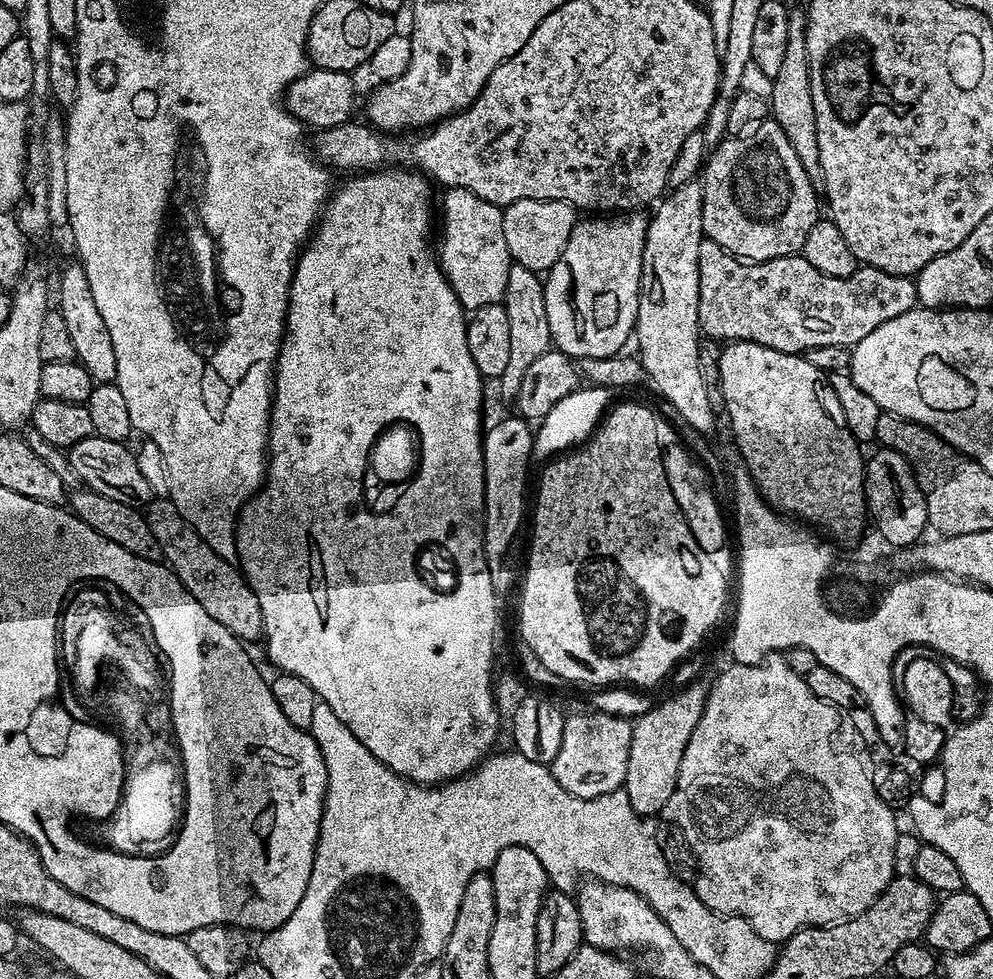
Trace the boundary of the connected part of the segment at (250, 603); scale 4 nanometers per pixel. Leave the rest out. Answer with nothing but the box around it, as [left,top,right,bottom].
[146,499,264,642]

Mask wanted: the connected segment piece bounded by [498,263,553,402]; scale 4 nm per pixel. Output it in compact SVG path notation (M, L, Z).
M513 263L506 278L502 303L510 321L510 362L498 377L498 384L500 384L501 394L508 399L508 402L512 402L515 401L518 390L522 386L526 369L553 347L550 322L546 322L544 280L537 273L526 270L526 266Z

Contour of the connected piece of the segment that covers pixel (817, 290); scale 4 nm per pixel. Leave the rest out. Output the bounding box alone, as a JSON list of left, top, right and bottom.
[698,238,918,354]

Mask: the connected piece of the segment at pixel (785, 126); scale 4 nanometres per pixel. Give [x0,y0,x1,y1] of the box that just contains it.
[768,54,824,186]

